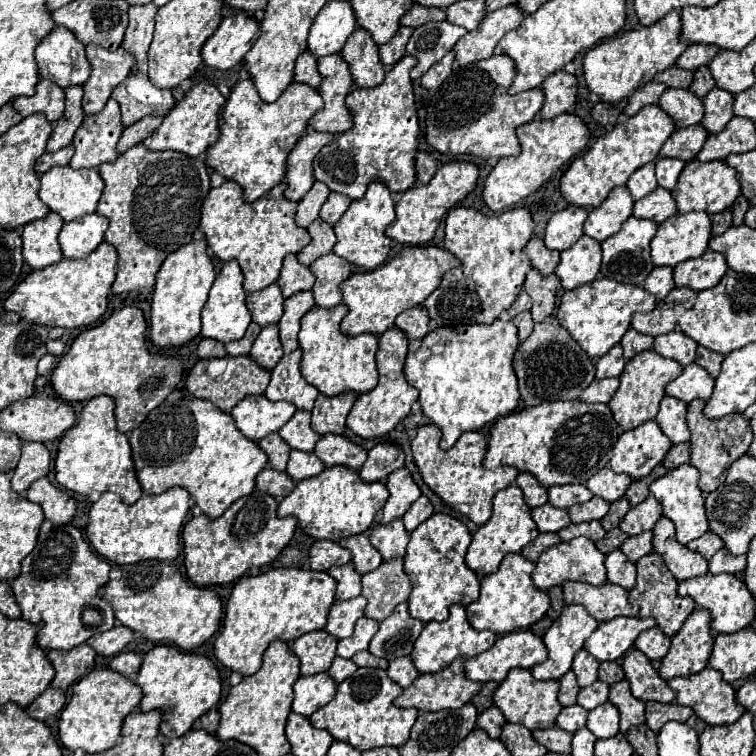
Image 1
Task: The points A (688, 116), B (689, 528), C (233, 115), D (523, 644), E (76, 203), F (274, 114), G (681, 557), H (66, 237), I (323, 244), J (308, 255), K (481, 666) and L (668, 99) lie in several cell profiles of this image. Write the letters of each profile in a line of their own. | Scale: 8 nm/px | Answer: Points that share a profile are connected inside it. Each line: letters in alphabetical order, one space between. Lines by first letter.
A L
B
C F
D K
E
G
H
I J

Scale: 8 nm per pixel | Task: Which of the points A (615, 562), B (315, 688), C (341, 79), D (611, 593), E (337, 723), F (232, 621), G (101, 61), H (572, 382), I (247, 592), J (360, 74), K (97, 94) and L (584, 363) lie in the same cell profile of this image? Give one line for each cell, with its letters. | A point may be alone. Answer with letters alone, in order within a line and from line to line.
A
B
C
D
E
F I
G K
H L
J

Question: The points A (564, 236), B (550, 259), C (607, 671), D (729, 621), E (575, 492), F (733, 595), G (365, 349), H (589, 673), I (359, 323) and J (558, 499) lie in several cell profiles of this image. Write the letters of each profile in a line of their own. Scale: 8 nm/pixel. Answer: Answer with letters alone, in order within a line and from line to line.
A
B
C
D F
E J
G
H
I

